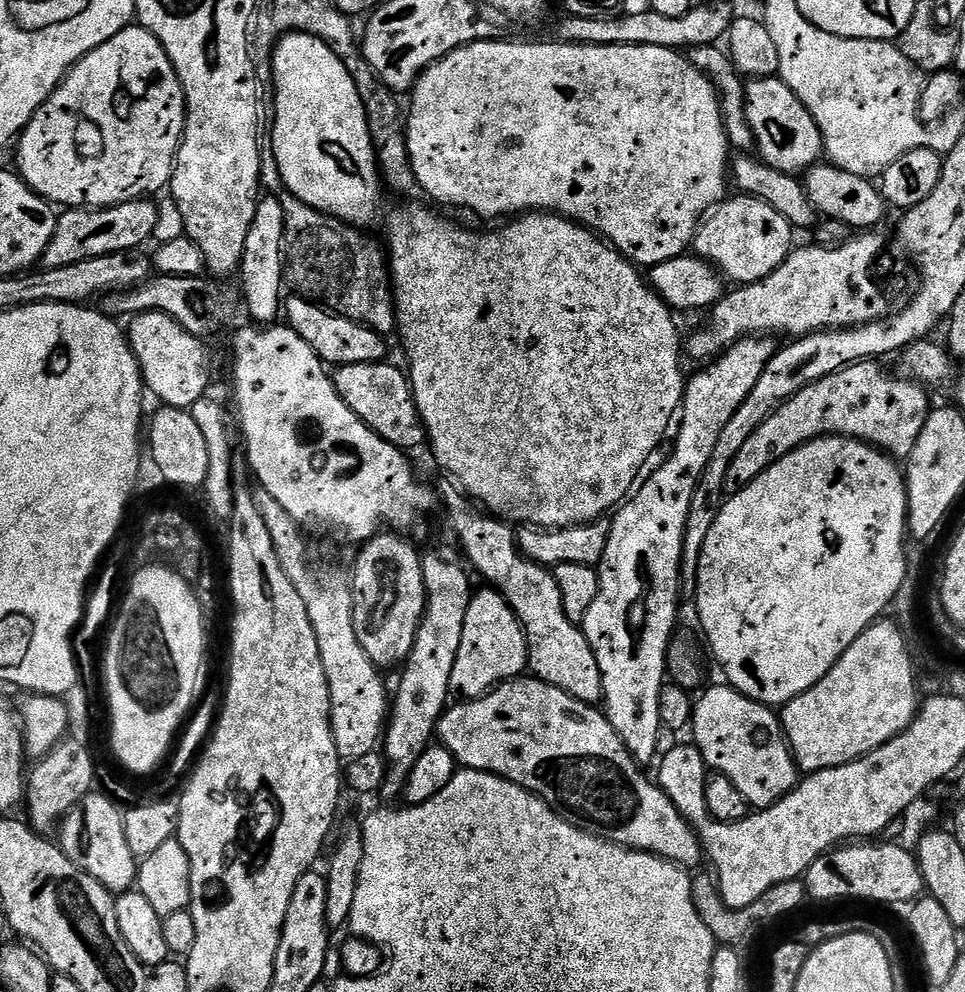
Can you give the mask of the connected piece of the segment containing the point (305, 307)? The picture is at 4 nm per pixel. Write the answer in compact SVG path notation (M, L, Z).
M295 294L289 295L286 300L286 316L287 312L287 323L316 351L325 365L378 364L387 357L384 356L388 352L387 346L384 345L387 344L385 337L358 322L347 320L344 316L328 311L311 299Z

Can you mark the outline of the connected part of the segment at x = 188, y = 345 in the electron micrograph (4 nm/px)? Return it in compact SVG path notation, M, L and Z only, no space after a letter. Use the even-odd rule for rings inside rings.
M144 312L126 324L128 344L140 367L140 379L147 391L171 408L191 409L198 398L207 395L212 378L212 362L199 337L178 326L161 312Z

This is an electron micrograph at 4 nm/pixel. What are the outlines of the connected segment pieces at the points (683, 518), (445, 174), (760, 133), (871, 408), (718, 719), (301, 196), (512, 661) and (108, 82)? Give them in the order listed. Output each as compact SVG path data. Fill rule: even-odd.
M742 339L723 354L717 355L709 363L713 363L709 368L702 369L693 380L691 377L687 381L682 415L678 420L680 433L676 436L676 445L673 446L668 461L648 481L645 479L635 489L631 499L610 520L606 550L598 565L600 573L598 598L594 598L594 606L590 606L582 627L594 650L594 658L598 658L600 673L604 675L603 711L608 717L610 726L614 726L618 738L622 738L628 753L641 766L648 766L652 759L653 763L661 751L660 695L668 671L668 643L678 628L676 607L680 604L680 588L682 589L680 567L684 535L690 518L690 504L698 482L710 462L710 454L714 454L714 446L718 446L718 438L722 430L726 430L726 422L730 422L730 418L738 414L738 406L746 402L750 390L754 390L758 378L762 378L762 370L766 370L770 358L778 350L778 344L772 340L775 339Z
M499 39L477 40L474 44L467 44L465 48L454 50L448 56L443 56L437 64L427 68L415 88L410 93L412 109L406 112L406 131L408 134L408 159L412 161L412 173L416 175L417 185L428 196L433 196L440 204L453 204L456 208L469 208L480 216L489 216L496 220L499 216L511 217L513 214L527 214L529 212L547 212L567 216L583 224L585 228L599 234L616 251L620 252L637 266L651 266L661 264L670 258L678 258L689 251L690 245L695 241L696 230L700 227L707 213L711 212L717 204L725 199L728 184L730 188L730 147L727 134L724 132L722 114L720 113L720 99L717 90L704 74L688 60L687 55L681 54L674 48L662 46L598 46L597 44L570 44L555 42L556 44L499 44Z
M761 76L747 81L746 114L756 139L756 148L764 163L780 172L804 174L815 168L825 155L824 139L816 128L814 118L802 102L776 76Z
M863 360L857 364L851 364L849 368L844 368L840 372L830 374L794 394L750 438L746 438L742 450L738 450L738 458L730 462L728 471L729 493L740 492L758 474L762 474L774 462L782 459L786 453L793 452L795 448L801 448L819 436L848 436L851 440L862 440L866 444L871 444L873 448L881 449L893 458L906 458L914 450L918 438L922 434L922 426L926 426L926 418L930 411L928 396L923 387L915 380L906 380L895 371L887 372L884 368L879 368L876 360Z
M720 682L717 688L707 688L699 693L701 696L698 696L692 710L690 740L695 751L709 764L712 772L720 772L730 778L730 782L746 794L753 809L774 806L786 794L793 792L802 779L779 715L769 705L743 696L727 683Z
M290 31L281 37L273 50L272 64L275 117L270 124L270 143L276 169L280 171L289 197L346 224L365 226L374 223L386 192L382 187L378 153L370 138L366 106L358 94L358 86L354 86L354 78L350 78L350 70L346 70L326 41L302 31Z
M484 586L472 597L466 610L466 622L462 626L462 646L458 646L458 658L454 661L454 674L450 674L450 686L457 697L464 700L476 700L491 692L493 688L511 682L521 675L520 671L528 668L528 640L524 636L524 627L514 610L506 602L502 593Z
M139 26L123 28L114 38L102 42L94 50L90 50L77 64L68 70L63 82L50 94L48 101L43 104L34 114L34 118L18 137L16 148L15 171L21 180L28 185L32 191L43 196L45 200L53 205L70 208L112 208L122 202L131 200L142 200L155 197L155 192L160 192L169 187L172 178L172 167L176 165L176 152L180 149L180 142L184 138L184 118L186 109L184 107L184 88L176 79L176 71L158 38L152 33Z

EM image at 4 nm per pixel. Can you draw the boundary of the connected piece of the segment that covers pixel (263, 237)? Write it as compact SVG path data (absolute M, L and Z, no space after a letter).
M272 194L265 195L256 205L254 222L250 222L250 234L246 234L246 250L240 259L238 277L244 283L244 304L260 326L277 323L276 315L282 312L282 297L286 292L284 282L284 231L286 208Z

